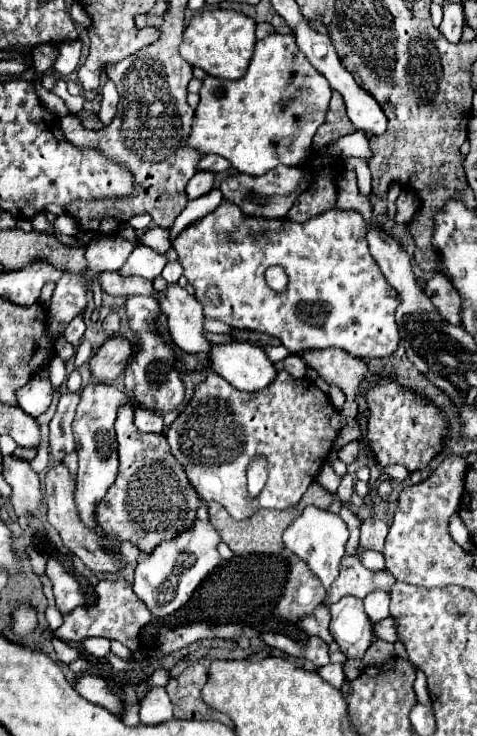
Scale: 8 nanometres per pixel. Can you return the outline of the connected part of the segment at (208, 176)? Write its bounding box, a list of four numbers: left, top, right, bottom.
[187,170,215,200]

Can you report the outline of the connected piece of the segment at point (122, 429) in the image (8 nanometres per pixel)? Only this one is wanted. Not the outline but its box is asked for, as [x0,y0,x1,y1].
[95,404,201,554]

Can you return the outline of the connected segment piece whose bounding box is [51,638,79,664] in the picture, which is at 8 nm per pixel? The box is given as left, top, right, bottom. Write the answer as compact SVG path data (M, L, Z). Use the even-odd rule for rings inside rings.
M53 638L51 642L53 642L53 648L55 648L57 658L59 658L61 662L71 664L73 660L77 660L77 658L79 658L79 650L77 650L75 646L69 646L67 642L63 642L63 640L59 640L59 638Z

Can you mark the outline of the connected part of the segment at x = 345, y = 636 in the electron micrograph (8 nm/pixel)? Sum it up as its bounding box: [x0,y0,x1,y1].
[329,596,373,658]

